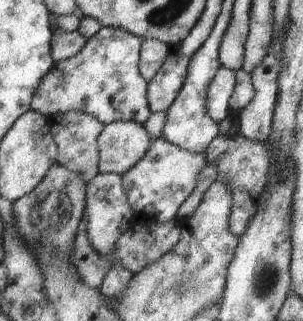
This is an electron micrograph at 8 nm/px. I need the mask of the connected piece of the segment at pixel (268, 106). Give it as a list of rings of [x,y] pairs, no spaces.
[[[271,51],[252,73],[257,95],[239,117],[240,133],[251,140],[267,143],[269,141],[279,94],[280,70],[281,61]]]

